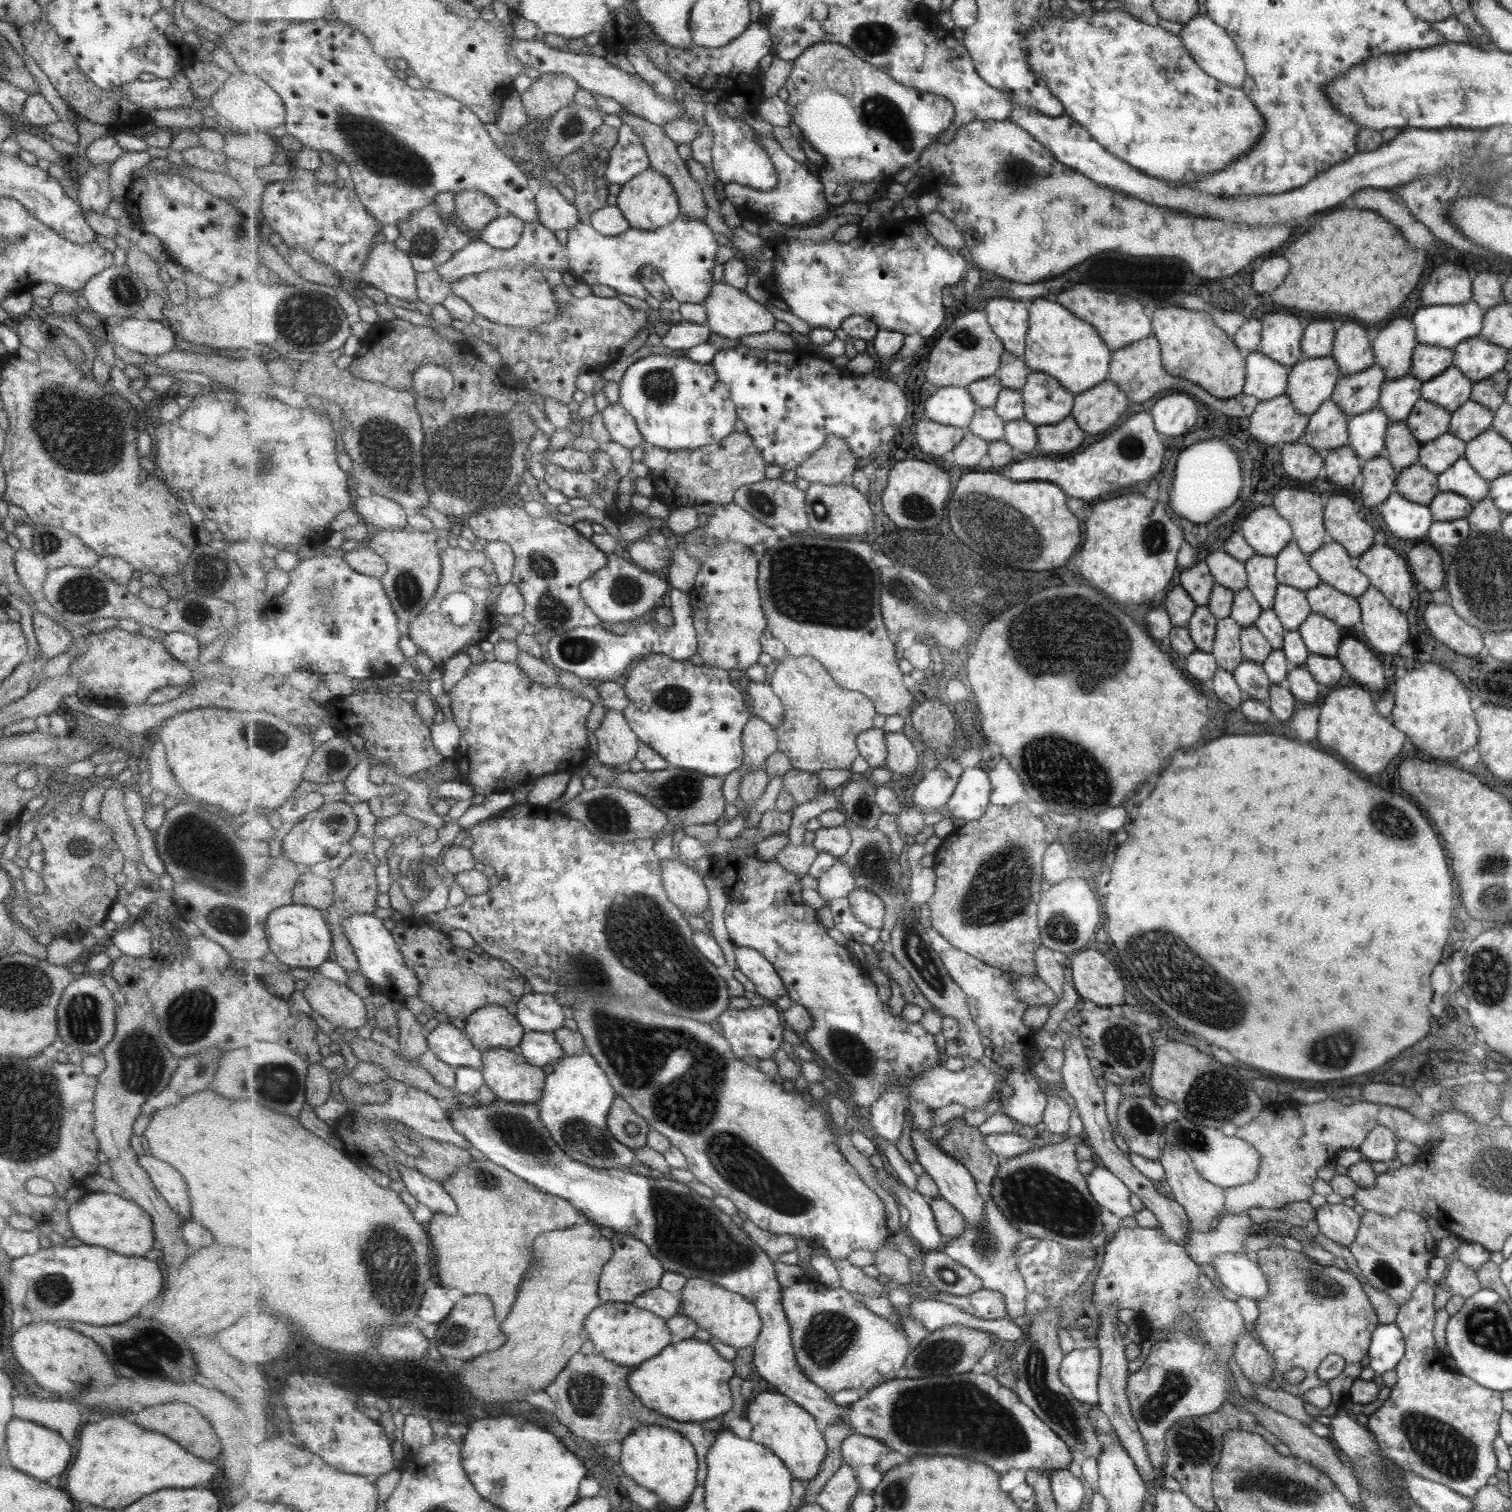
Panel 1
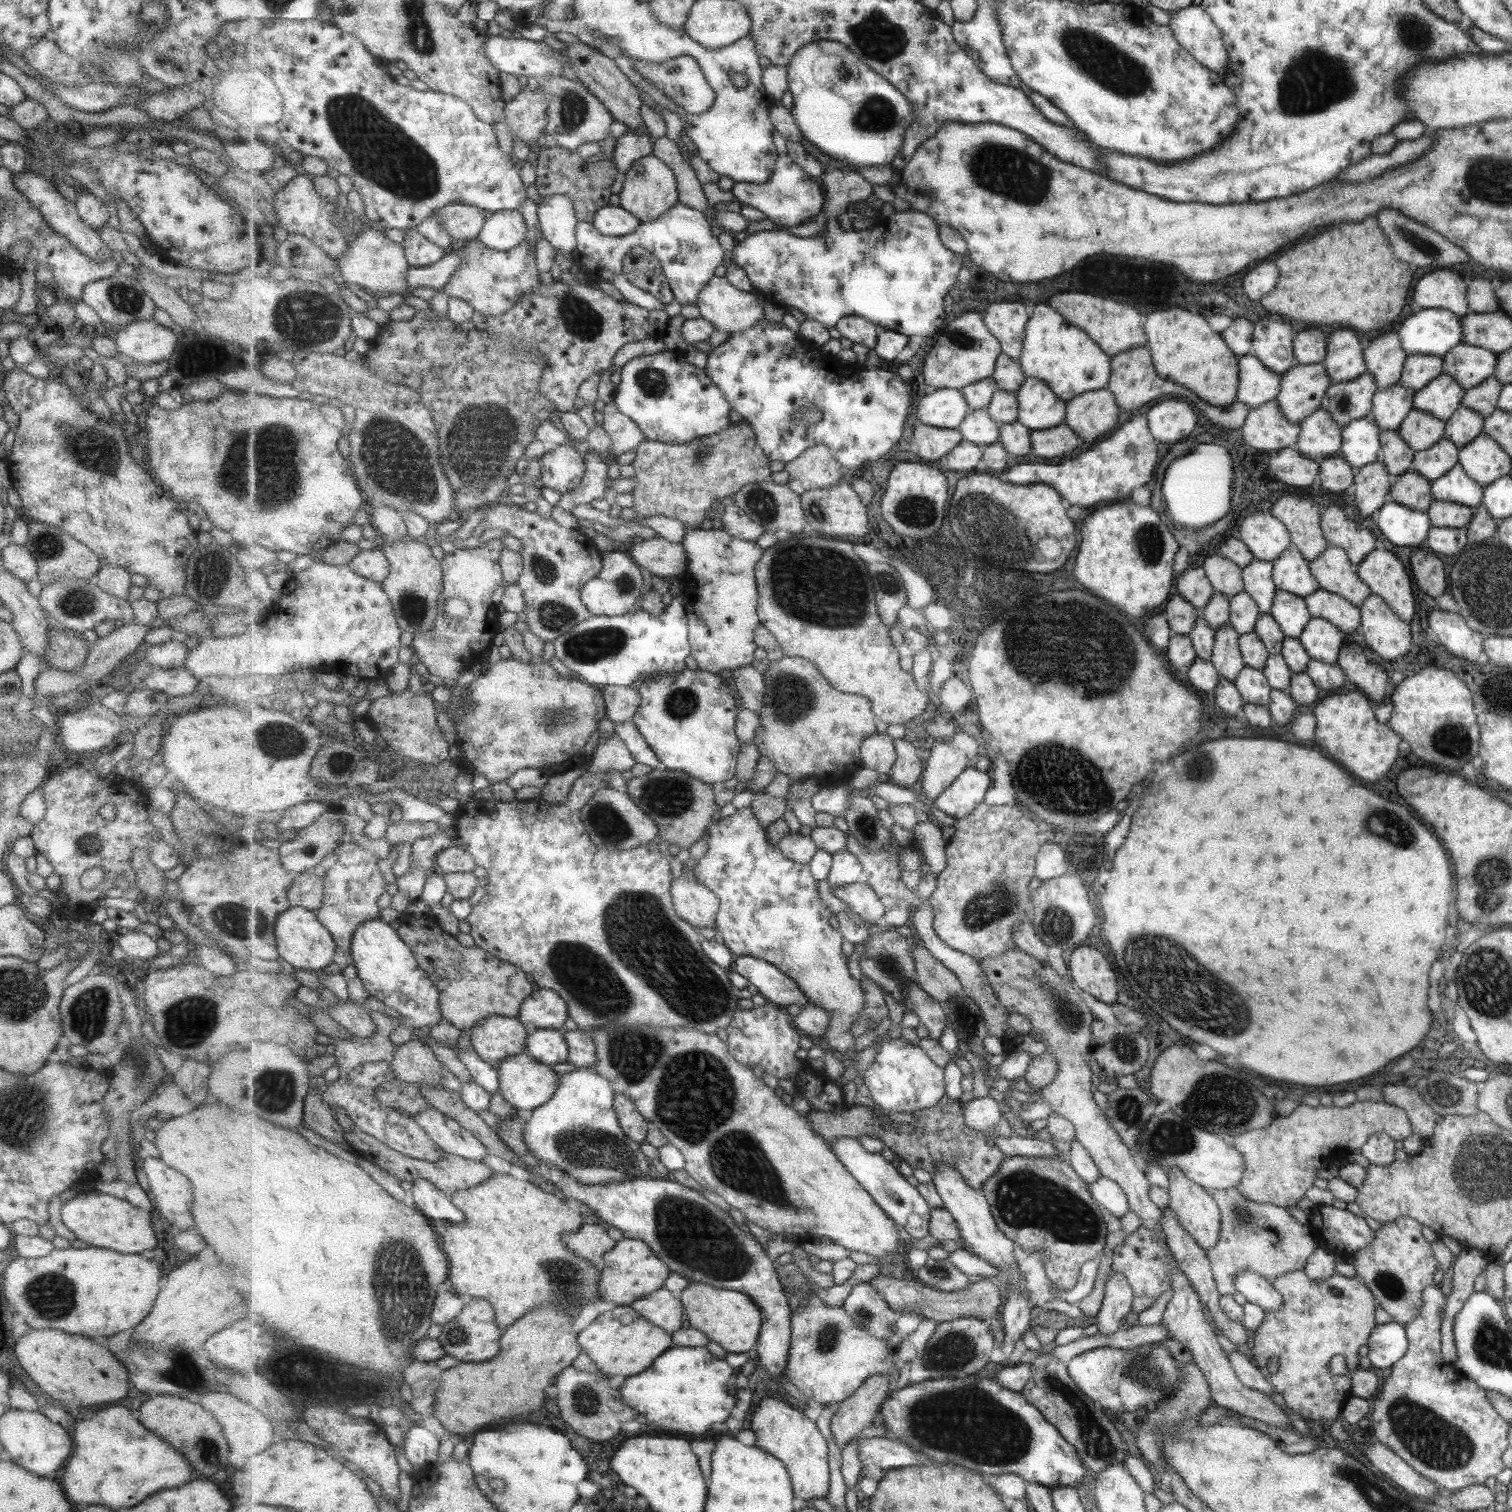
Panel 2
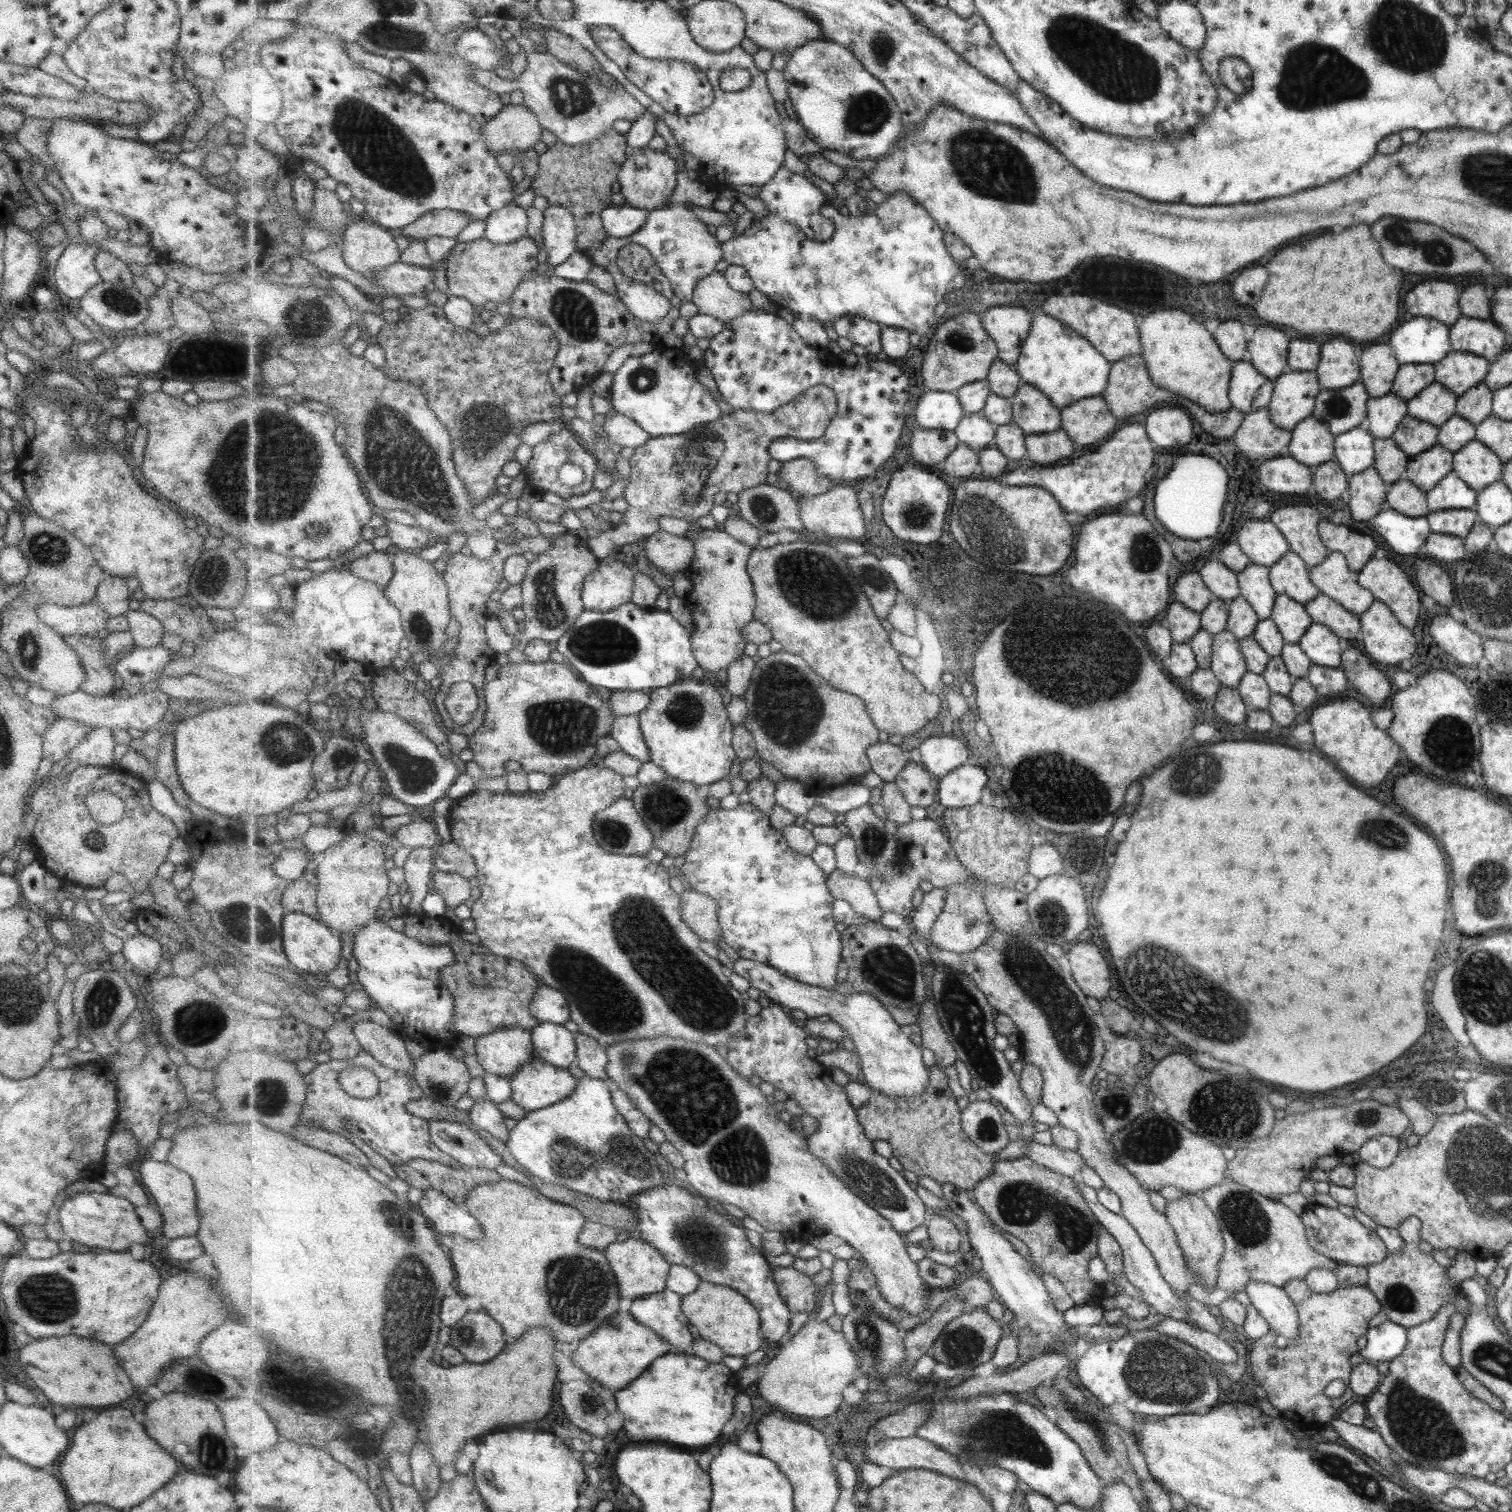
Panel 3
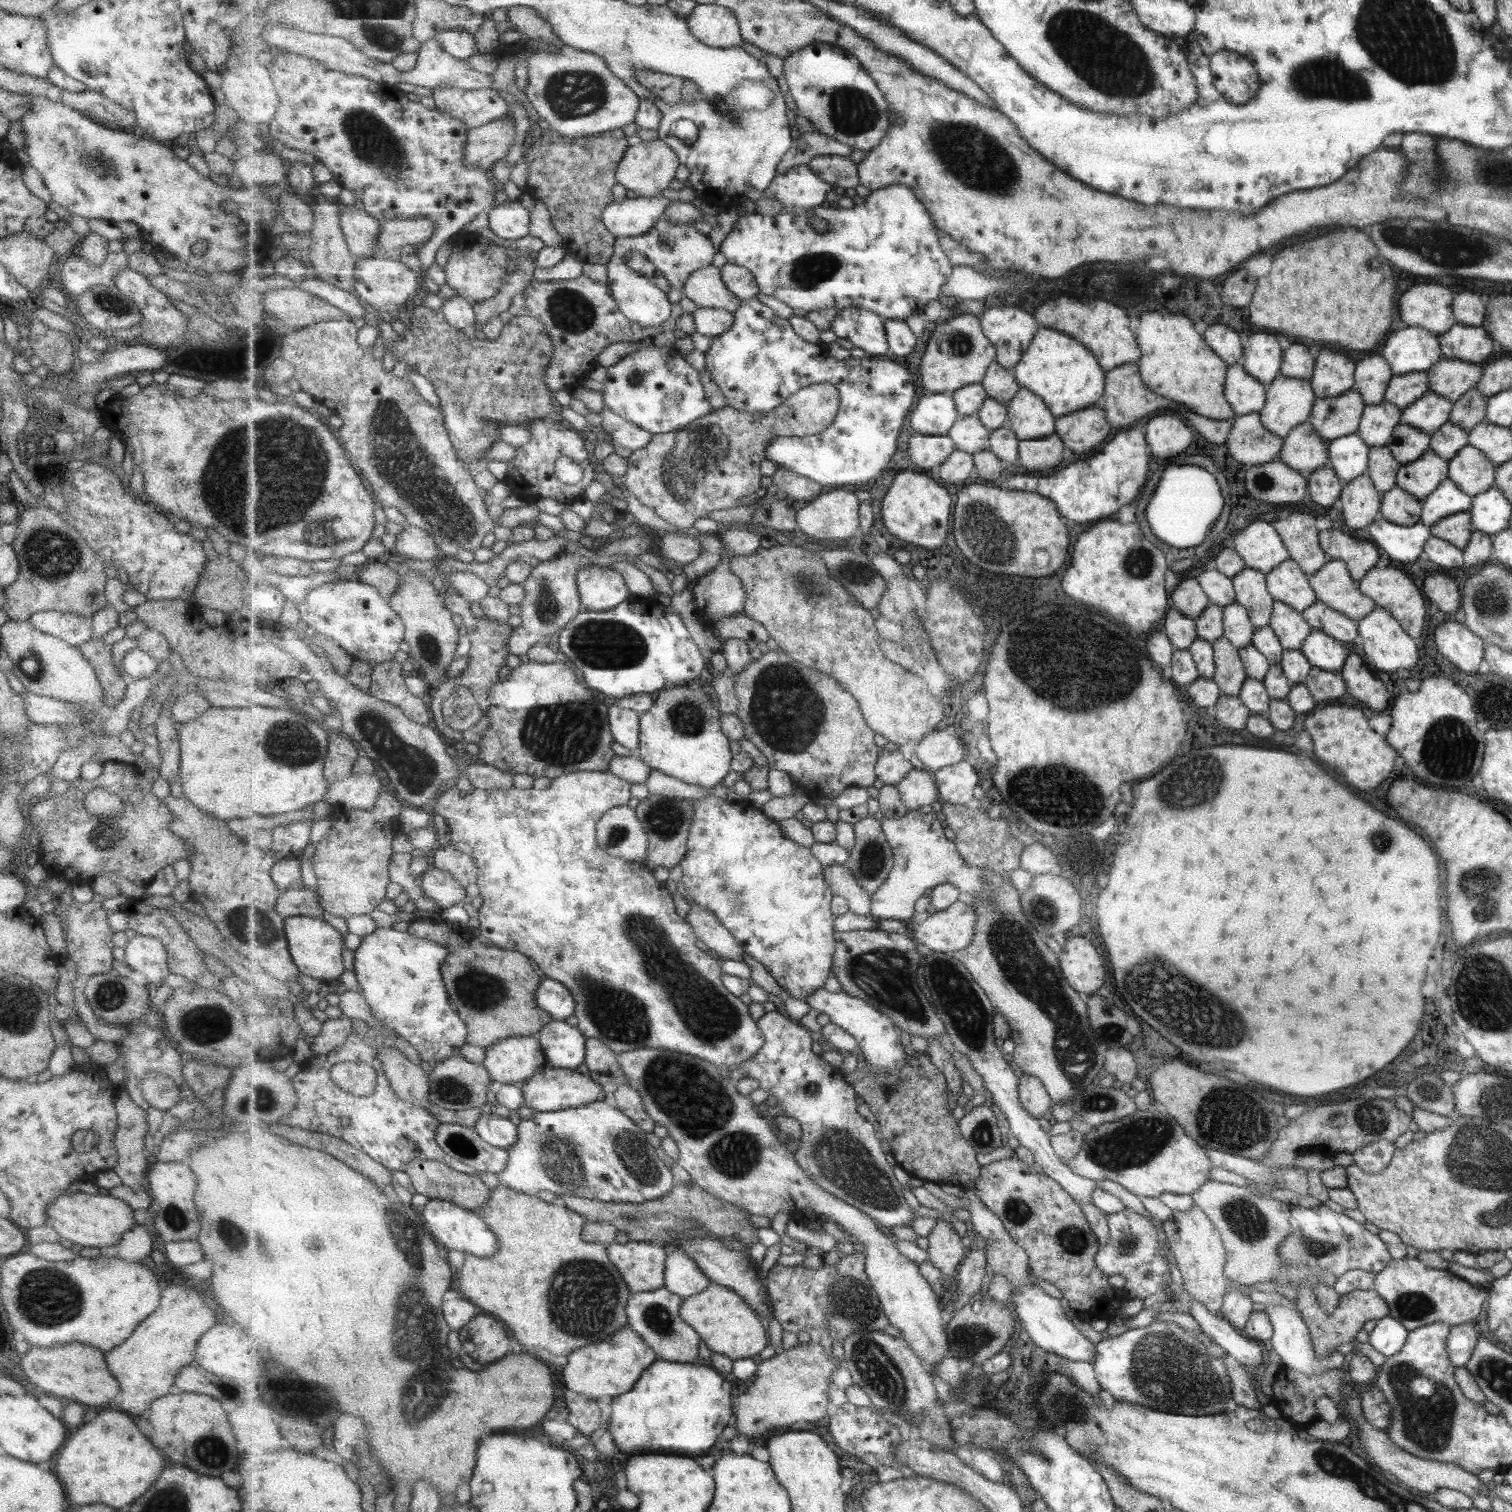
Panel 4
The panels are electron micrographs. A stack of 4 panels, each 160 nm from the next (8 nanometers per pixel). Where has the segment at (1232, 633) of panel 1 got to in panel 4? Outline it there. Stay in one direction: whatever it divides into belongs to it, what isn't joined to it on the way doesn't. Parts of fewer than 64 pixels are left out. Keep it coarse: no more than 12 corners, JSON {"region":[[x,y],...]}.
{"region":[[1223,636],[1212,642],[1212,679],[1238,696],[1247,677],[1238,649]]}

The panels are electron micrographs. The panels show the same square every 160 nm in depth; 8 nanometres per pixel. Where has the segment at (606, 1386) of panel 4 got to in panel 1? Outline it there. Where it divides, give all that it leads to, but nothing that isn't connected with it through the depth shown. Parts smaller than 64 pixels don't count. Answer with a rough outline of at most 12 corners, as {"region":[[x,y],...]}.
{"region":[[610,1302],[587,1318],[593,1352],[633,1370],[673,1342],[666,1319]]}

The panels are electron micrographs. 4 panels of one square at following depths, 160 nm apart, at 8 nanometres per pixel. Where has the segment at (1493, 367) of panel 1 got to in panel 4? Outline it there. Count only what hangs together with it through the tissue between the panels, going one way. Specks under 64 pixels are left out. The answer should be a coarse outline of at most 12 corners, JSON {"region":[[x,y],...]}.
{"region":[[1441,359],[1425,374],[1429,392],[1452,403],[1475,387],[1482,368]]}

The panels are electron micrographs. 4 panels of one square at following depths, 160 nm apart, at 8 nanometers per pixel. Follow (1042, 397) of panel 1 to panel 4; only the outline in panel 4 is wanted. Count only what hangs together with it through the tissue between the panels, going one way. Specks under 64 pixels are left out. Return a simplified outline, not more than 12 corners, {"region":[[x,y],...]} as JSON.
{"region":[[1022,388],[1009,401],[1019,440],[1042,439],[1057,419],[1038,394]]}

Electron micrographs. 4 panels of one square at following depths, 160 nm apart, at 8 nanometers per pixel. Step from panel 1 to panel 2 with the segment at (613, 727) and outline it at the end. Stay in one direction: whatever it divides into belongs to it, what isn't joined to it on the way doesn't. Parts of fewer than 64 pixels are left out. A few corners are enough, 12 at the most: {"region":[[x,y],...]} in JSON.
{"region":[[613,733],[599,740],[587,772],[633,770],[638,761]]}

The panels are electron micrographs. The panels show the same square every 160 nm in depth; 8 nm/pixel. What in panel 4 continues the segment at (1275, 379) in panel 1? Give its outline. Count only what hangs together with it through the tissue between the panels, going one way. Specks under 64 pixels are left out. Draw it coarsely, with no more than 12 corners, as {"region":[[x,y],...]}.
{"region":[[1240,363],[1226,368],[1224,397],[1234,416],[1258,413],[1266,386]]}

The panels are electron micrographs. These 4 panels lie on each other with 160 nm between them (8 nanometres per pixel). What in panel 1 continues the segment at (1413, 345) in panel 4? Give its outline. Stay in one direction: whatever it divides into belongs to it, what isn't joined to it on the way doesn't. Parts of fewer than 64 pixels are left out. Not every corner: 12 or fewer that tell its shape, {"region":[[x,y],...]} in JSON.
{"region":[[1475,302],[1417,308],[1417,344],[1452,349],[1482,332]]}

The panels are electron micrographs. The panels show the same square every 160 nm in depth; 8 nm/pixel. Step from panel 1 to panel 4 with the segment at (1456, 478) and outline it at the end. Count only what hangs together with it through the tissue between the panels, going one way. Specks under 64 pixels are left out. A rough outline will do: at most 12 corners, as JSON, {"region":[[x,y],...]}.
{"region":[[1451,479],[1420,500],[1423,526],[1468,511],[1472,497]]}

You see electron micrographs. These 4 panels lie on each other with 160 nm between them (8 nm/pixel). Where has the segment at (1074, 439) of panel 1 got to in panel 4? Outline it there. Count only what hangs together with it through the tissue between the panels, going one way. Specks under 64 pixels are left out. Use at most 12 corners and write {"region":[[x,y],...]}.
{"region":[[1054,432],[1020,440],[1019,462],[1027,470],[1057,466],[1062,440]]}

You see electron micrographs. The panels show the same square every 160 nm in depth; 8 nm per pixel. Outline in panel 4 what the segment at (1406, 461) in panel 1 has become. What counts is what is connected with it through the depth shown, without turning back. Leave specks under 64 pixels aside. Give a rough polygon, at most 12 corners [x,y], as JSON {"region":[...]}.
{"region":[[1386,447],[1370,448],[1366,473],[1383,492],[1397,486],[1401,464]]}

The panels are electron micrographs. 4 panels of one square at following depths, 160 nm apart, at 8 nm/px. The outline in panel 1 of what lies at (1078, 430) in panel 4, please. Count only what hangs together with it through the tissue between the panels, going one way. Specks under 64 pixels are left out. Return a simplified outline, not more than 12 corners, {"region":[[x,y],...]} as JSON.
{"region":[[1110,378],[1074,395],[1070,416],[1087,434],[1117,424],[1126,393]]}

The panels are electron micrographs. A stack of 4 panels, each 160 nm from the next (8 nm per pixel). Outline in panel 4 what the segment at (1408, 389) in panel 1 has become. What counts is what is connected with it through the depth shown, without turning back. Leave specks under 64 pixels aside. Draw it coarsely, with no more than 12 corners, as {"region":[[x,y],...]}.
{"region":[[1386,400],[1366,405],[1357,433],[1367,446],[1383,447],[1402,410]]}

